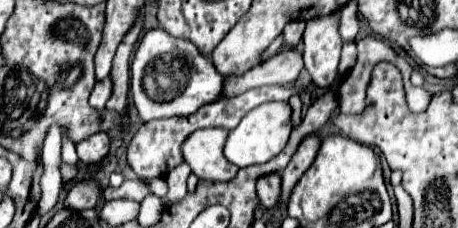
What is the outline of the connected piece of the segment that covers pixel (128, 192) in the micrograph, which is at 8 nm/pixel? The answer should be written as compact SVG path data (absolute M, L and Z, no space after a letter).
M125 180L119 188L111 188L107 186L103 192L103 200L115 200L115 198L131 198L131 200L137 200L141 202L147 194L149 194L149 188L139 180Z

